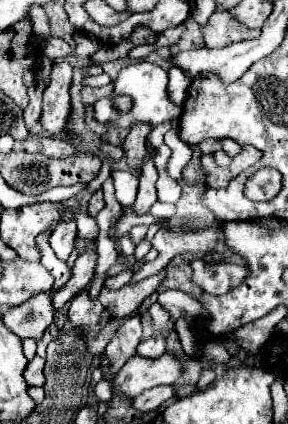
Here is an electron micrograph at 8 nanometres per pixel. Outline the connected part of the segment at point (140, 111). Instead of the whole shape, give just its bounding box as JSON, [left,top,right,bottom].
[95,61,181,129]

